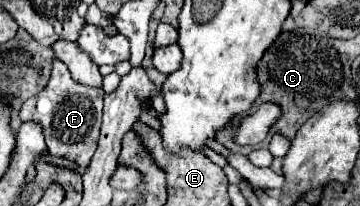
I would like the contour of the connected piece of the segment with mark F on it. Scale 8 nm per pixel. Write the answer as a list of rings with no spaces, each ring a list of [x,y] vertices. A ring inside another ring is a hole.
[[[53,59],[51,79],[47,87],[23,103],[19,117],[21,121],[35,121],[43,127],[49,155],[67,157],[79,165],[89,165],[99,141],[101,111],[103,111],[103,89],[83,87],[75,83],[67,67],[59,59]]]

